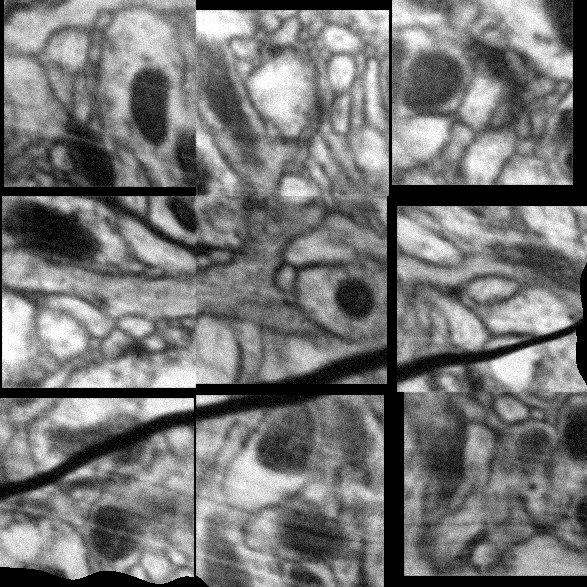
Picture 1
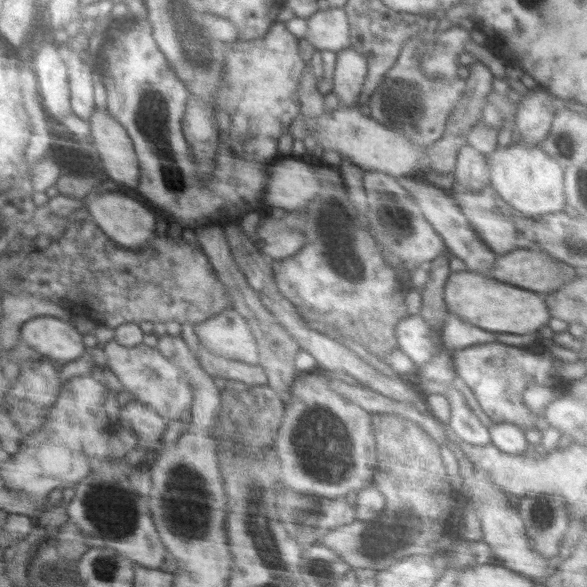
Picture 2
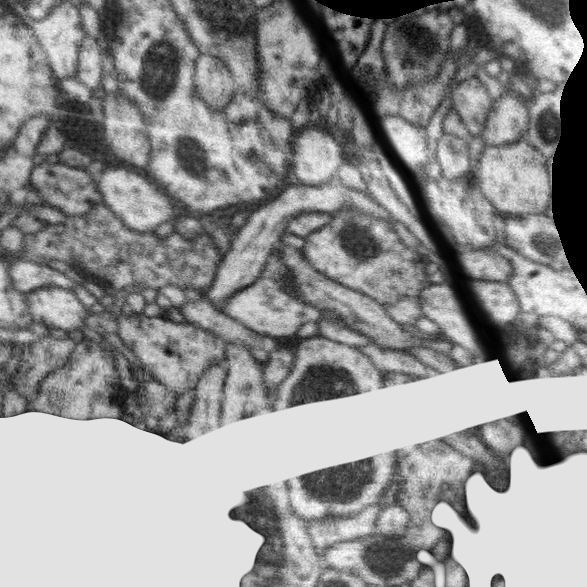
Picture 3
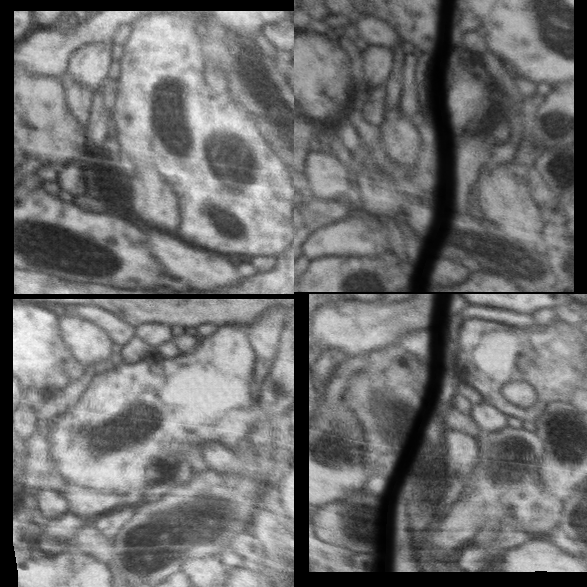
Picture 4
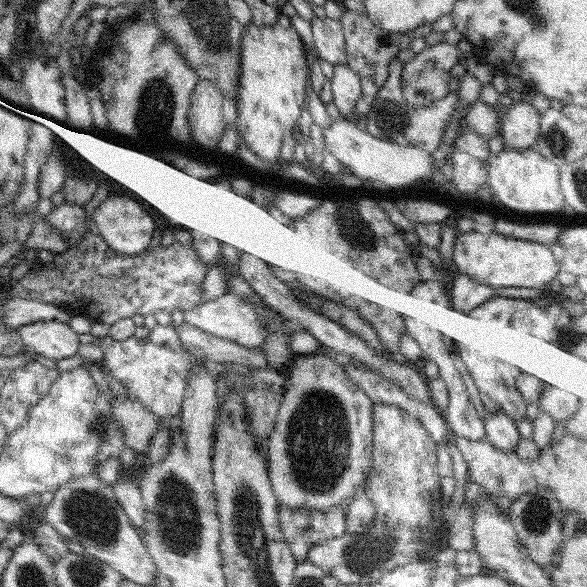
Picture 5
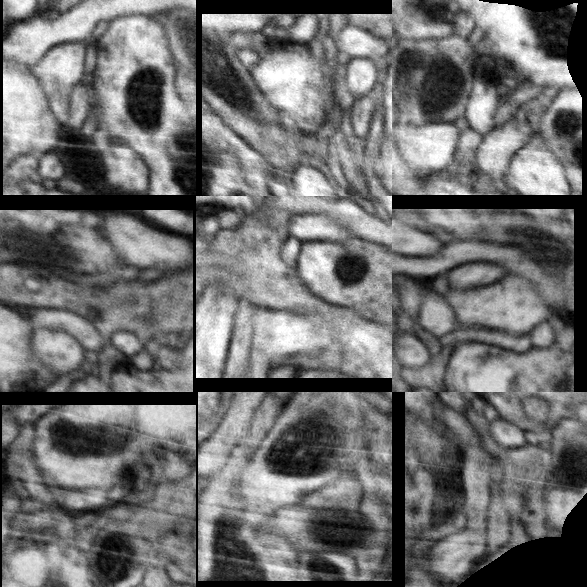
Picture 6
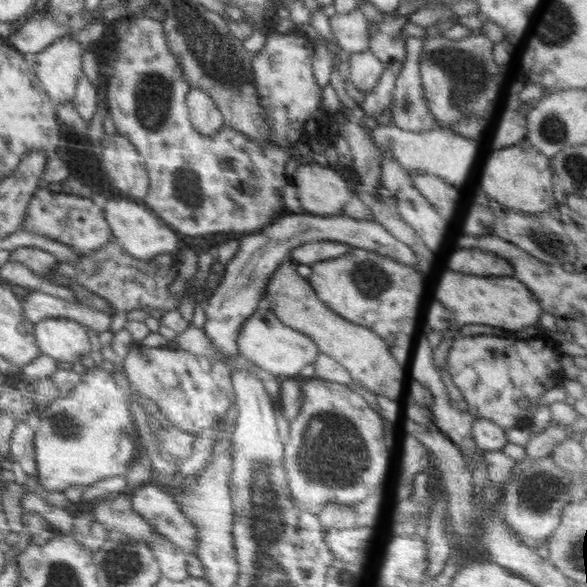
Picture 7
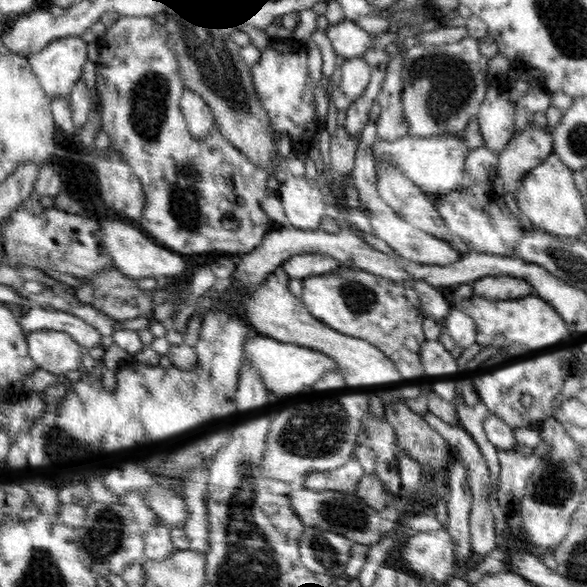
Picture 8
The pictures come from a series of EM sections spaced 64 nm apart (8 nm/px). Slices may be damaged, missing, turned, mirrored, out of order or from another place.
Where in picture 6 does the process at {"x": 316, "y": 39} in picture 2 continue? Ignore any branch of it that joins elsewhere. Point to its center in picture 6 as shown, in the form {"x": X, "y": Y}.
{"x": 359, "y": 43}

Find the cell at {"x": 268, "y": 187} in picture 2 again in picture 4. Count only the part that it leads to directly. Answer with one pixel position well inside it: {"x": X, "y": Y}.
{"x": 329, "y": 177}

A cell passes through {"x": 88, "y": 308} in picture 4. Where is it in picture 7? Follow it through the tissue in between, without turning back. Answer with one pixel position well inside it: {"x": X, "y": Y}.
{"x": 37, "y": 306}

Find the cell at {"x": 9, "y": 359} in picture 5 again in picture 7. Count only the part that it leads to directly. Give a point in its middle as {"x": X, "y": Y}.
{"x": 44, "y": 366}

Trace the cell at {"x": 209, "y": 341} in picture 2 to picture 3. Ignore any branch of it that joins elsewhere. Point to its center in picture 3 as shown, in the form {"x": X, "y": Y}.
{"x": 262, "y": 306}

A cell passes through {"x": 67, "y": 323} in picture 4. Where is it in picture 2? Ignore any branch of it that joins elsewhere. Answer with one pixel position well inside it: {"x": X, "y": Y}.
{"x": 50, "y": 337}

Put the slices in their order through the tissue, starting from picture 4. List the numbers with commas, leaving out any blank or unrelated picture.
4, 1, 6, 8, 7, 3, 5, 2

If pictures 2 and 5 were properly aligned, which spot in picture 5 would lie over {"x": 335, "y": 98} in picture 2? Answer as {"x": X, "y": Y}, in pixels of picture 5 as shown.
{"x": 333, "y": 110}

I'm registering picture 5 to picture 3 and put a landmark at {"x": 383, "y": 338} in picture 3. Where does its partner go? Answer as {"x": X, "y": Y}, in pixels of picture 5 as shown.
{"x": 376, "y": 361}

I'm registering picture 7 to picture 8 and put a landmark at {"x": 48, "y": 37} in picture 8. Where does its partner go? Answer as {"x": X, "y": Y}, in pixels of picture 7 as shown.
{"x": 49, "y": 40}

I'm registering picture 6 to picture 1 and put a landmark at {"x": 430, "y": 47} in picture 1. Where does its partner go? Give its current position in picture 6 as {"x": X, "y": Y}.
{"x": 439, "y": 58}

